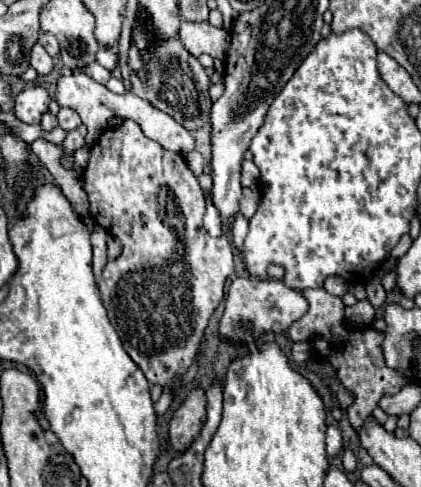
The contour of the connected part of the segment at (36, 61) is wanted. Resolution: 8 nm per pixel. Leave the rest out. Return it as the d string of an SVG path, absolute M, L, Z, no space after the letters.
M34 44L34 48L32 48L30 66L32 66L38 74L50 74L50 72L52 72L52 58L48 56L48 52L46 52L40 44Z

